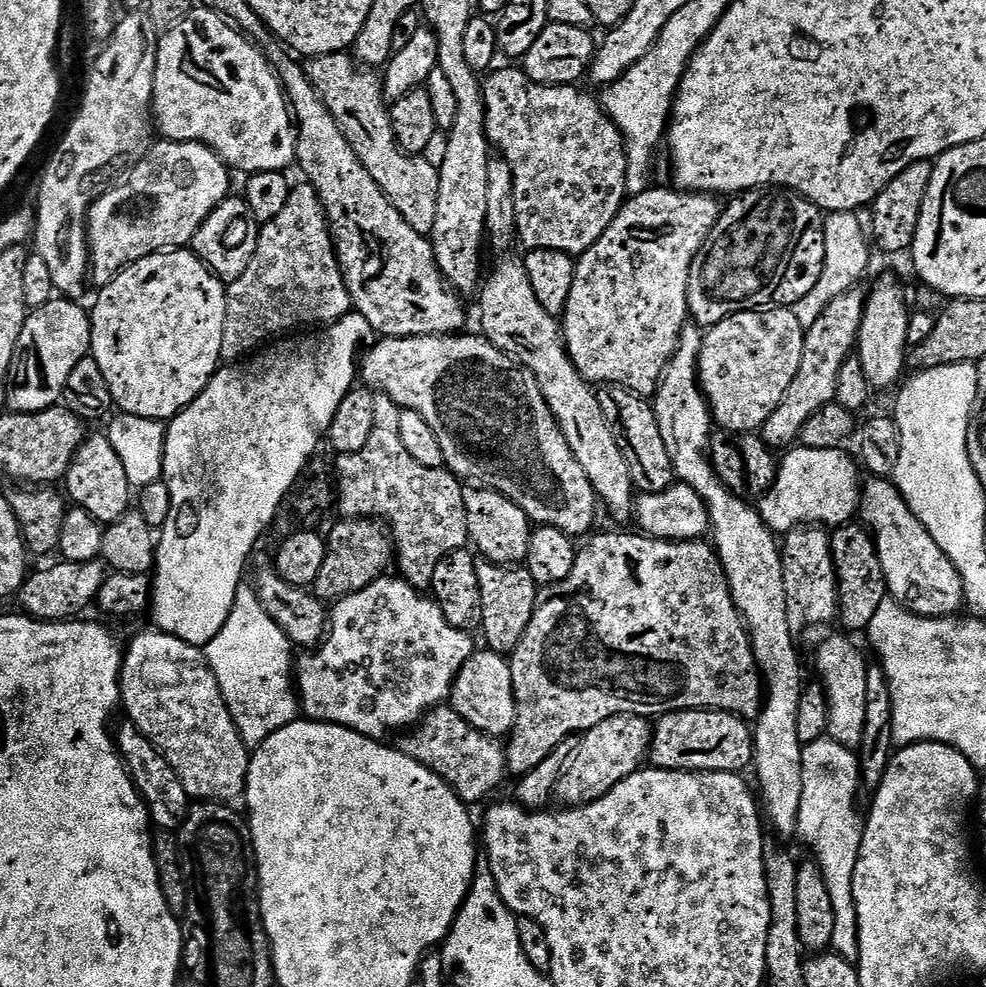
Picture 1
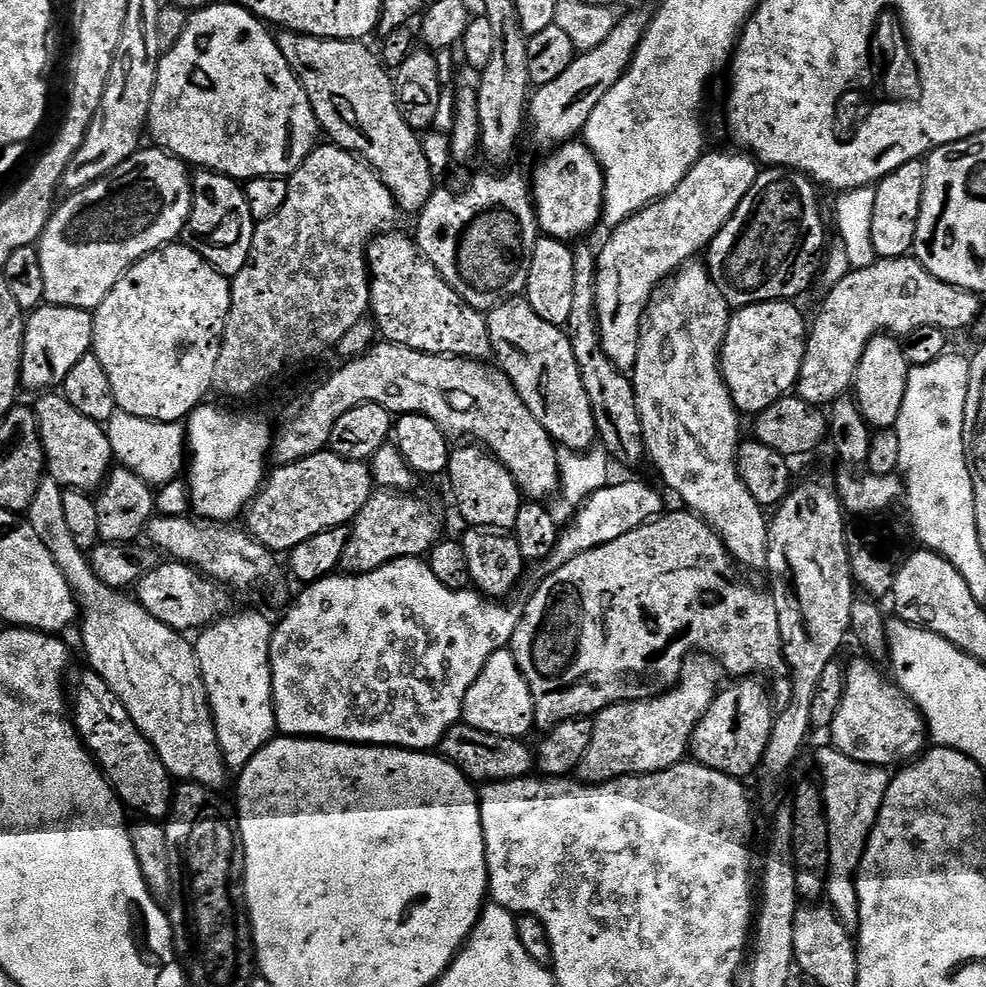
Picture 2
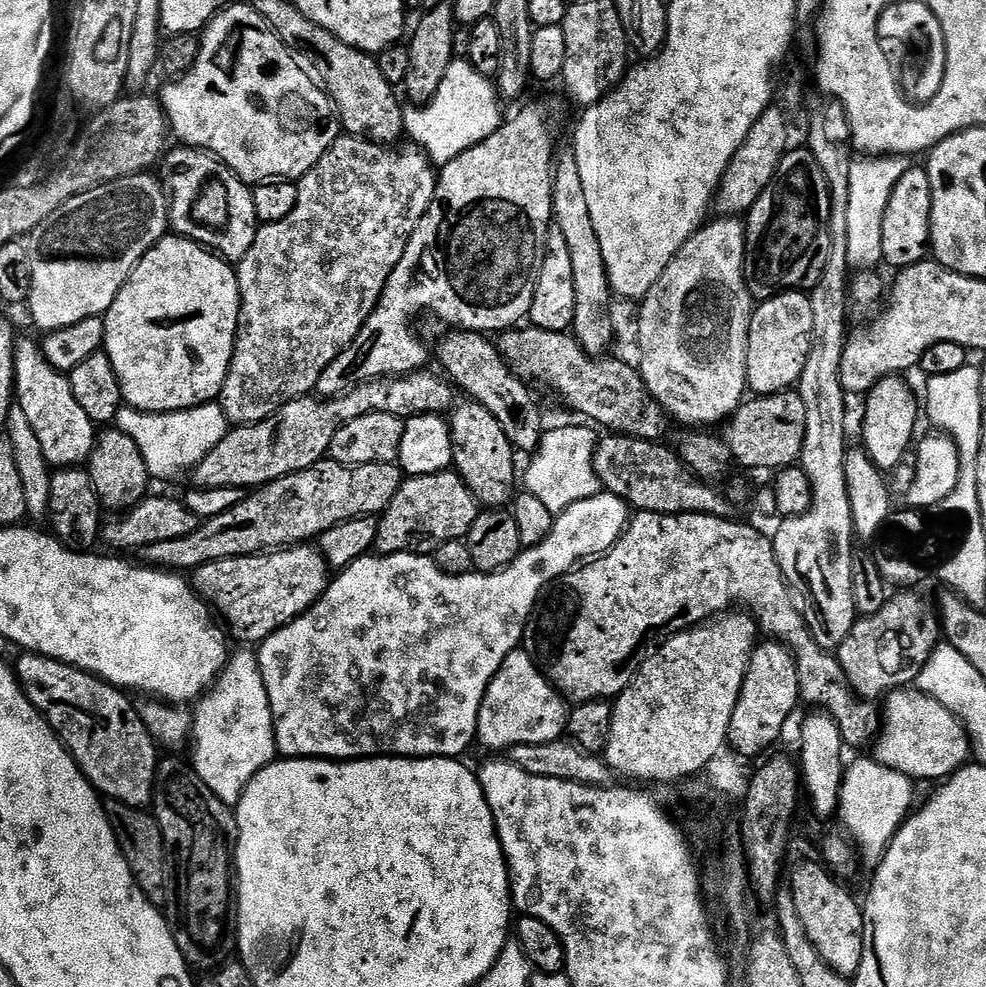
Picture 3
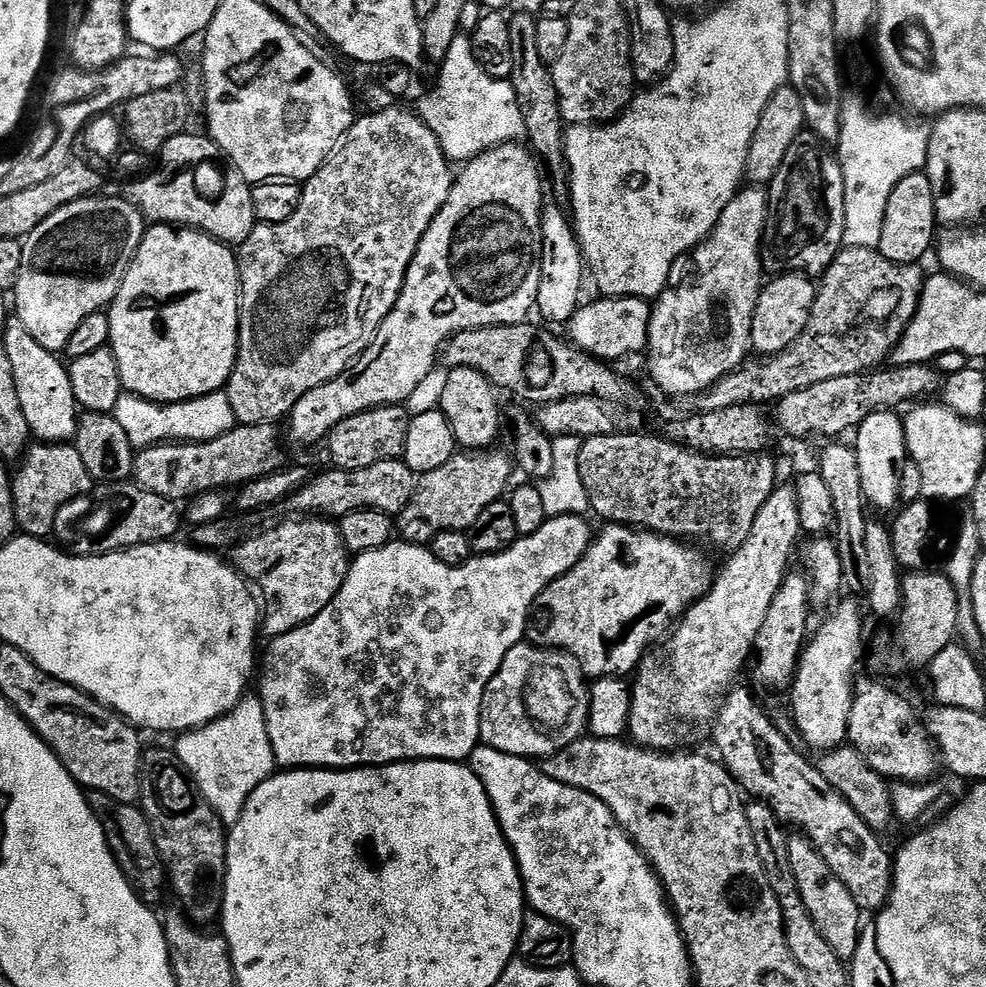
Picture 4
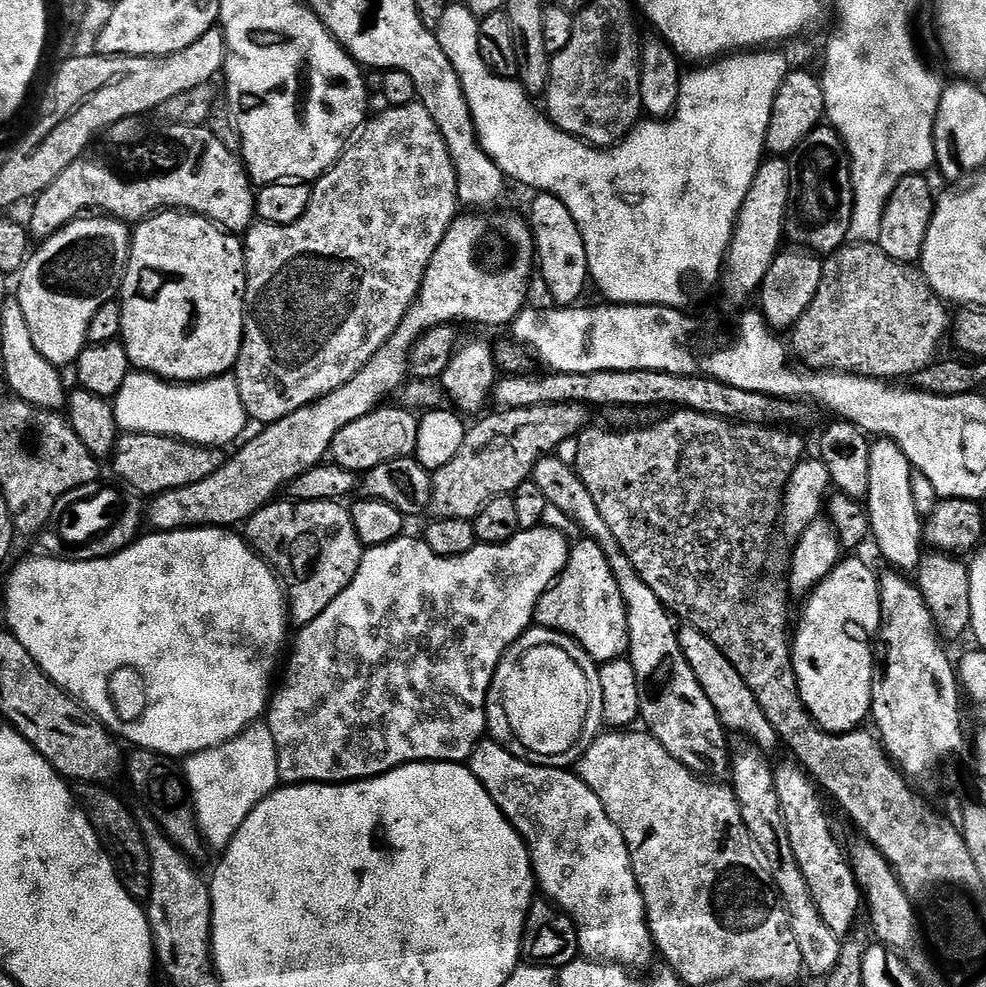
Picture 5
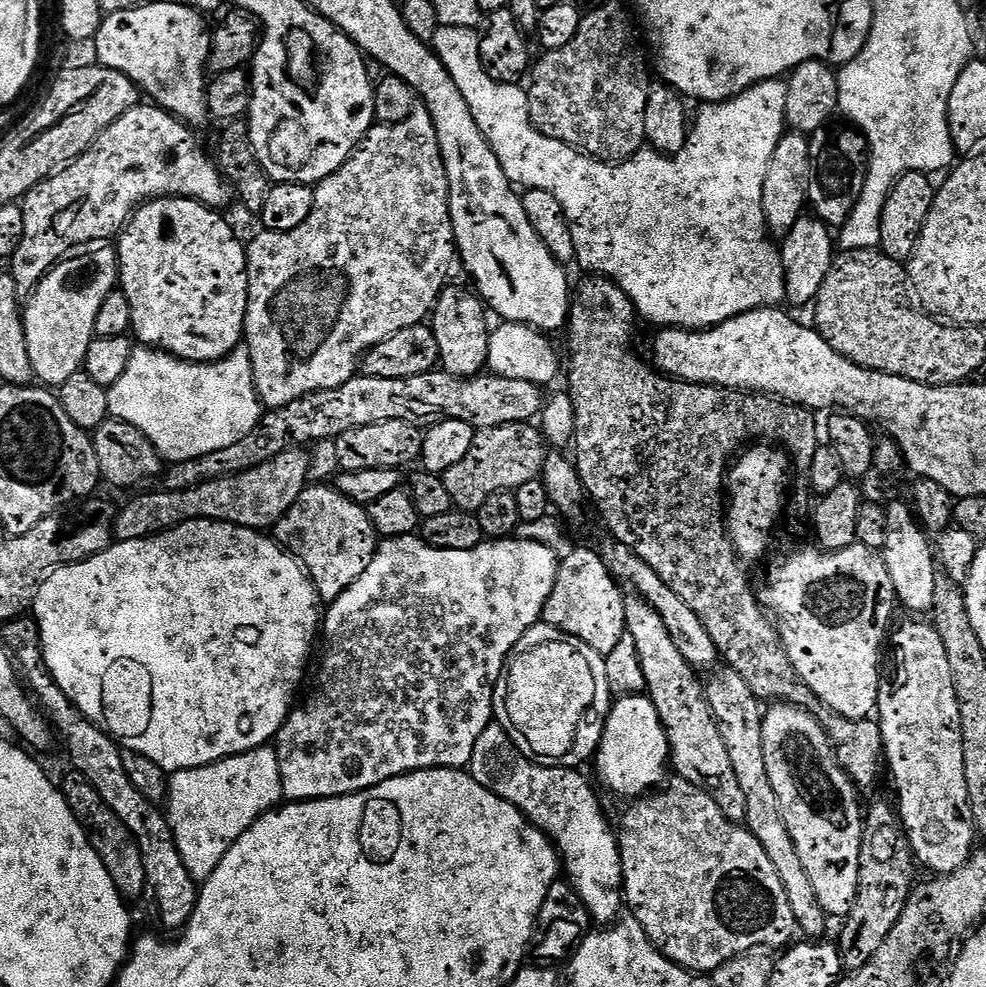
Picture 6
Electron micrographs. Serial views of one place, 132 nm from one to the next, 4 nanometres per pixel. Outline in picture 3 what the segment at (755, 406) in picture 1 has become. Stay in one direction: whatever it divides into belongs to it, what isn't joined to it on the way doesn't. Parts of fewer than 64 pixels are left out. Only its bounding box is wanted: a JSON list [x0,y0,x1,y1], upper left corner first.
[746,290,814,396]

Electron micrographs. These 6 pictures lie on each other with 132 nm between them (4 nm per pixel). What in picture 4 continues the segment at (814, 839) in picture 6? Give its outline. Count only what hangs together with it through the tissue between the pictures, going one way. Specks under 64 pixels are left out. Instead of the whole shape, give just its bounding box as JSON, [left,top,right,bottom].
[790,850,862,961]

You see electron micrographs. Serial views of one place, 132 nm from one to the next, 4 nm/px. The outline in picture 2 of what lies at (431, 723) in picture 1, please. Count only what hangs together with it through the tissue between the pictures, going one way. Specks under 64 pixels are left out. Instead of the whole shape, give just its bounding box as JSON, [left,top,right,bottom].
[438,722,534,785]

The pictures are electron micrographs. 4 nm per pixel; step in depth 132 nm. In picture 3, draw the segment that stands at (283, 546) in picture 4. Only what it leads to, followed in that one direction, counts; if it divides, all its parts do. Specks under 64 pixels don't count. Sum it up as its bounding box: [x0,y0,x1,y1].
[194,546,330,646]

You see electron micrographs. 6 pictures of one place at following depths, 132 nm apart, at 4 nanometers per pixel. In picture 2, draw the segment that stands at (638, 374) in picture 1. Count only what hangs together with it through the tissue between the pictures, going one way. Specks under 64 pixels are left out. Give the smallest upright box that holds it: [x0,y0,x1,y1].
[596,151,758,373]

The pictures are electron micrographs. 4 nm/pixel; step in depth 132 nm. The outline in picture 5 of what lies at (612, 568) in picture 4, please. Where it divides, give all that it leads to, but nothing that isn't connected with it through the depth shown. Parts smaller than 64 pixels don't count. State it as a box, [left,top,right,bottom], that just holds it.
[534,538,629,662]

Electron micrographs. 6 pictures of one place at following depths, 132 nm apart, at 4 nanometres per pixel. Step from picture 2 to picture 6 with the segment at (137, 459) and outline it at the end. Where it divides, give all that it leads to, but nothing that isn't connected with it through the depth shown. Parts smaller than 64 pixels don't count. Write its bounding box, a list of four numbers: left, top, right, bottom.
[107,346,262,462]

